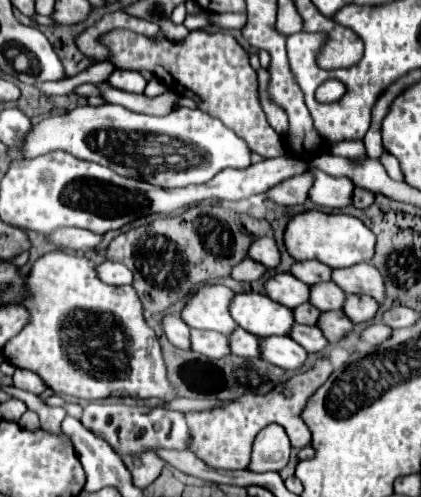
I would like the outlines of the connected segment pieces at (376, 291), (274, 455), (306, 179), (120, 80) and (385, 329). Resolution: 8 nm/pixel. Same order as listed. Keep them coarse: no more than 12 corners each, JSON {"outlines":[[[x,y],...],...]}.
{"outlines":[[[374,264],[332,272],[346,294],[368,294],[380,304],[386,284]],[[270,424],[256,436],[252,472],[282,470],[290,440]],[[310,172],[288,178],[262,196],[278,206],[306,200]],[[116,68],[108,84],[126,92],[144,92],[140,72]],[[372,324],[362,332],[362,340],[376,346],[388,340],[392,328]]]}

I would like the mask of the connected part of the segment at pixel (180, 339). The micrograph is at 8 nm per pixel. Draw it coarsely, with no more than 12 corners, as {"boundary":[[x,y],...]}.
{"boundary":[[164,316],[162,328],[174,346],[190,350],[190,328],[180,316]]}

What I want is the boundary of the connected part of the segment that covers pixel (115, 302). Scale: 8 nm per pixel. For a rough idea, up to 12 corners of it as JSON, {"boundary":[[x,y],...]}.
{"boundary":[[52,250],[4,346],[56,394],[166,400],[132,286]]}

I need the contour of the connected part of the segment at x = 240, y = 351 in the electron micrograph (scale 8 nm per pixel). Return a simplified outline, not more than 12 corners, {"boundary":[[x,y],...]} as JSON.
{"boundary":[[238,328],[230,334],[232,354],[260,358],[260,340]]}

